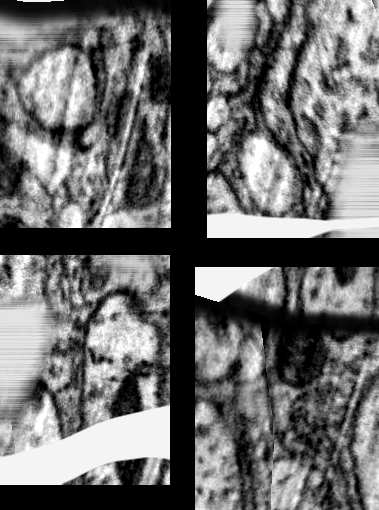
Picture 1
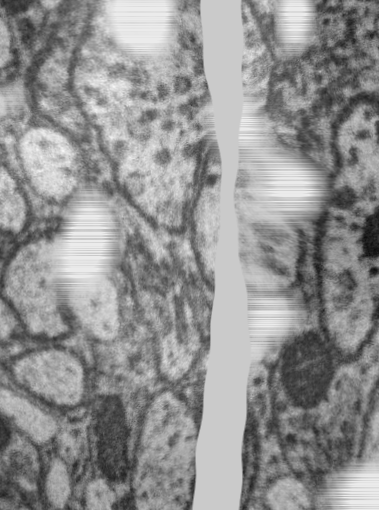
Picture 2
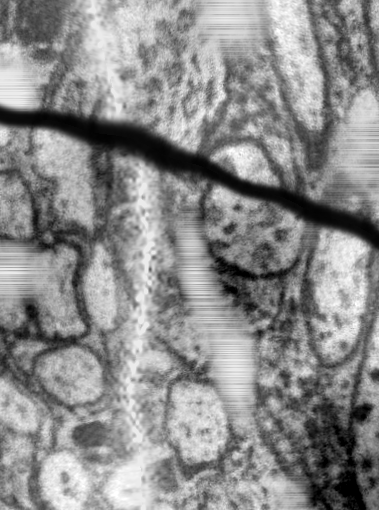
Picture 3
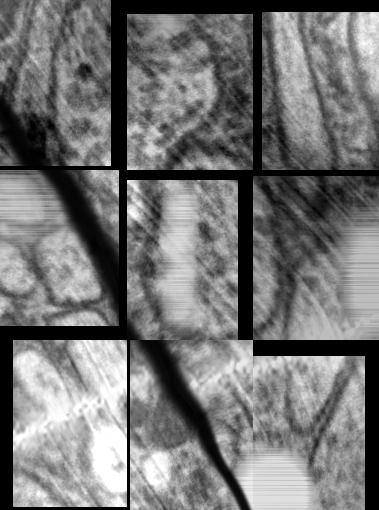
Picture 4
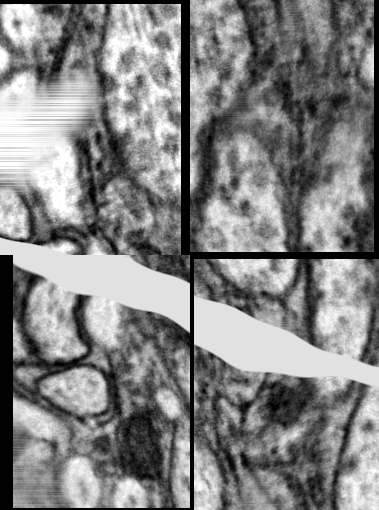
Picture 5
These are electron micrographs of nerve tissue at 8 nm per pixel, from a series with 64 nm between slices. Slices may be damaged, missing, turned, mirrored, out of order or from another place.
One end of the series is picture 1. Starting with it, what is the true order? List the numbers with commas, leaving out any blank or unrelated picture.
1, 2, 5, 3, 4

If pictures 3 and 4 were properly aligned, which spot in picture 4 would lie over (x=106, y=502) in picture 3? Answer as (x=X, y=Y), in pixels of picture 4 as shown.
(x=142, y=485)

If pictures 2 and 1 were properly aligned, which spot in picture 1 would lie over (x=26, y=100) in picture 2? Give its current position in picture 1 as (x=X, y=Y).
(x=250, y=105)

